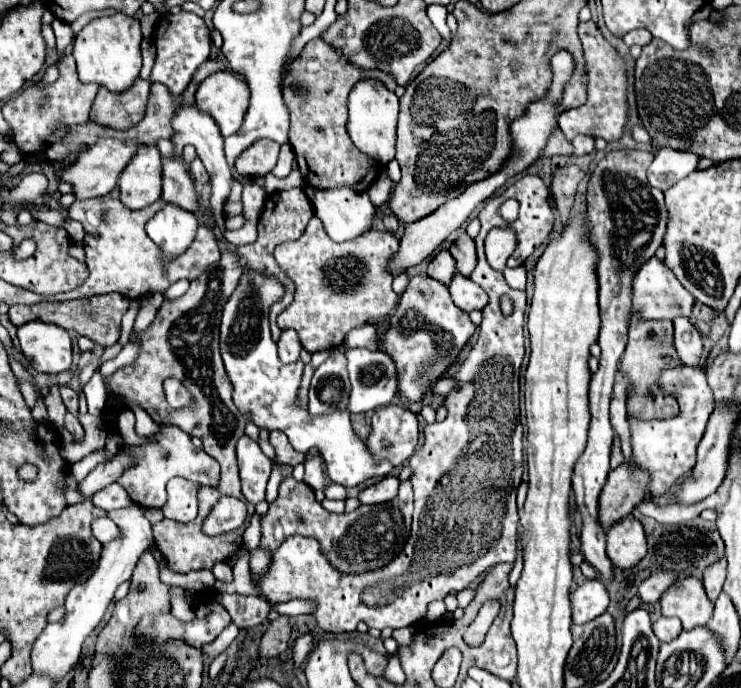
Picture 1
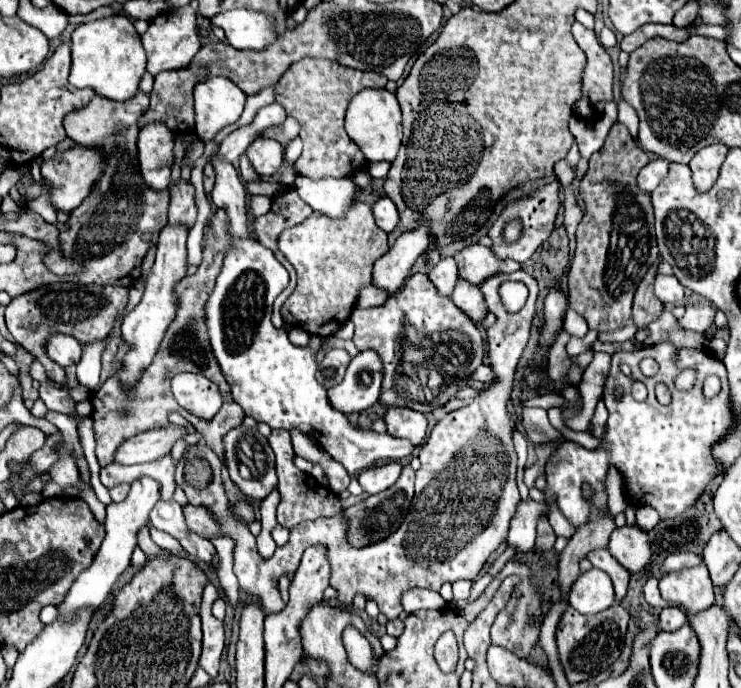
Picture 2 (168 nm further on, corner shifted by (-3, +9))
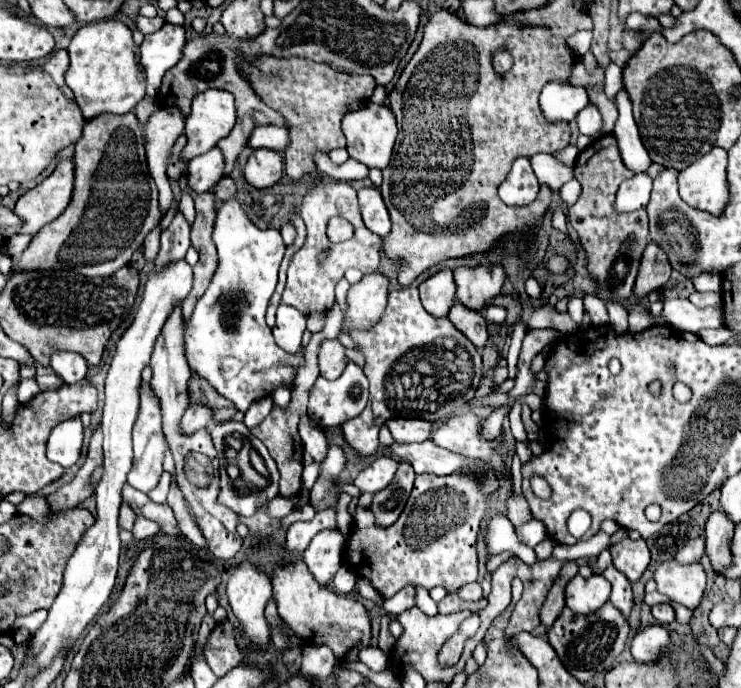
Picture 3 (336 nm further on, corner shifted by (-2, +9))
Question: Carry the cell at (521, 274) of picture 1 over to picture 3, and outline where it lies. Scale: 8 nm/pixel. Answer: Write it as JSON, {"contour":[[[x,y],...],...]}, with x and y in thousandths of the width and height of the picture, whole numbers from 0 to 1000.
{"contour":[[[645,384],[645,387],[615,387],[613,392],[615,407],[615,433],[637,448],[650,451],[656,448],[659,436],[677,422],[683,407],[683,392],[677,384]]]}

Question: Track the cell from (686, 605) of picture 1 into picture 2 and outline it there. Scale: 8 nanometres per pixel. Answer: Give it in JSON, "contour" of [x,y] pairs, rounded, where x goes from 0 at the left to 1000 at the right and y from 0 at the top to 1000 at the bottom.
{"contour":[[[949,820],[916,831],[900,831],[889,840],[889,858],[897,872],[922,878],[933,892],[962,881],[962,849]]]}

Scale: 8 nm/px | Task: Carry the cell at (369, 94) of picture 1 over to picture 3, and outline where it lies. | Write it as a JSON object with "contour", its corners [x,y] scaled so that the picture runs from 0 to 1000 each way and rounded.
{"contour":[[[494,148],[483,160],[470,163],[462,174],[462,192],[470,203],[467,218],[470,218],[472,230],[494,238],[497,244],[513,244],[513,247],[526,235],[534,195],[537,195],[537,183],[534,183],[534,172],[524,154]]]}

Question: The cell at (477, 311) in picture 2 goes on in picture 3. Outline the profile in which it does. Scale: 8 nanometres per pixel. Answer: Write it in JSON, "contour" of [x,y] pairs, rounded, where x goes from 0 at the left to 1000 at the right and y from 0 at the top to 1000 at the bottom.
{"contour":[[[615,436],[607,456],[605,456],[605,462],[615,471],[615,477],[621,477],[637,494],[637,500],[642,500],[645,509],[650,509],[656,503],[659,471],[656,471],[653,456],[648,456],[642,451],[634,451],[634,448],[629,448],[626,442],[621,442]]]}

